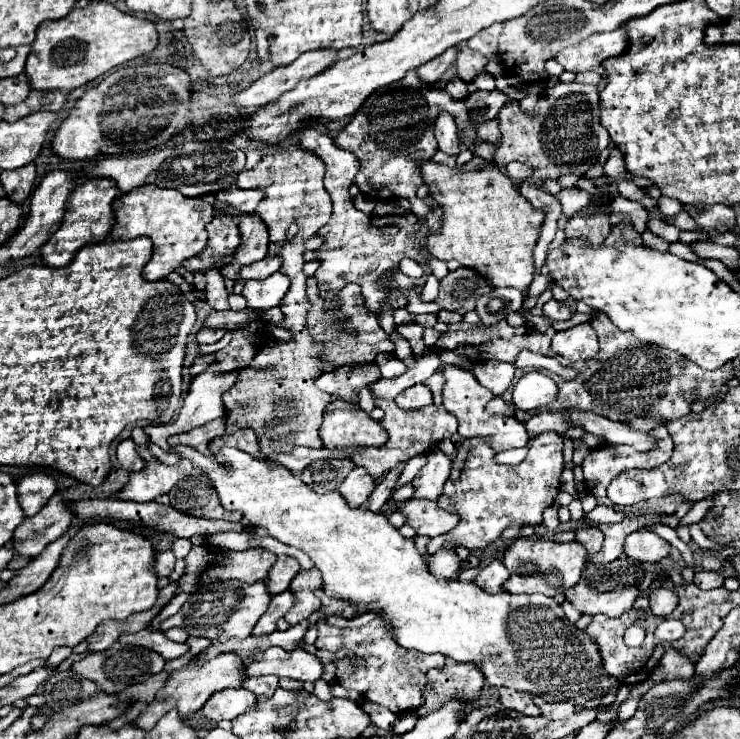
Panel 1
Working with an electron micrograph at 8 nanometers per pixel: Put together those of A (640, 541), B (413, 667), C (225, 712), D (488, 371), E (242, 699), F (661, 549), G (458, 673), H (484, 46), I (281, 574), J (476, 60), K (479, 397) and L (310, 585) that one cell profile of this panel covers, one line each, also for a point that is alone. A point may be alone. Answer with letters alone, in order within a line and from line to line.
A F
B
C E
D
G
H
I
J
K
L

